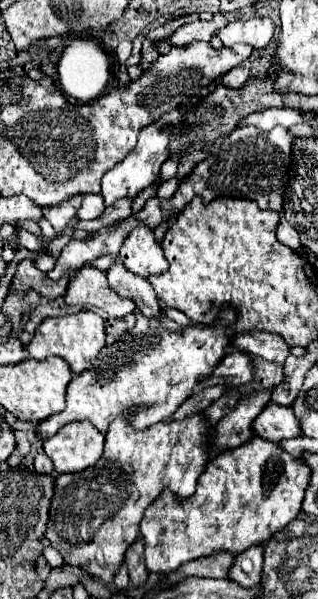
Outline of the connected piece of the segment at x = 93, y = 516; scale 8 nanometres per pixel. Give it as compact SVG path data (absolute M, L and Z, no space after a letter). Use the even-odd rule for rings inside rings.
M193 414L181 422L153 424L153 428L145 428L141 432L129 428L129 420L113 420L105 436L105 452L93 468L75 474L53 476L55 494L51 498L49 522L45 530L45 536L49 538L51 546L61 552L67 564L79 566L103 582L113 582L119 566L123 564L125 550L139 536L139 522L143 518L145 508L155 502L163 490L171 490L179 502L193 496L197 478L201 476L209 460L209 430L211 426L205 424L205 418L201 414Z

